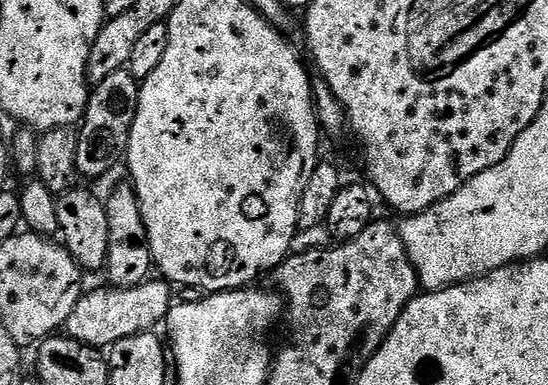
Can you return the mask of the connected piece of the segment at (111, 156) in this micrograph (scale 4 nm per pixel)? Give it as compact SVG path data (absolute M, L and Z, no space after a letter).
M127 68L113 70L105 82L94 85L87 97L87 113L78 125L77 170L80 177L103 176L114 164L122 165L127 155L129 134L133 130L133 118L137 118L139 85Z

